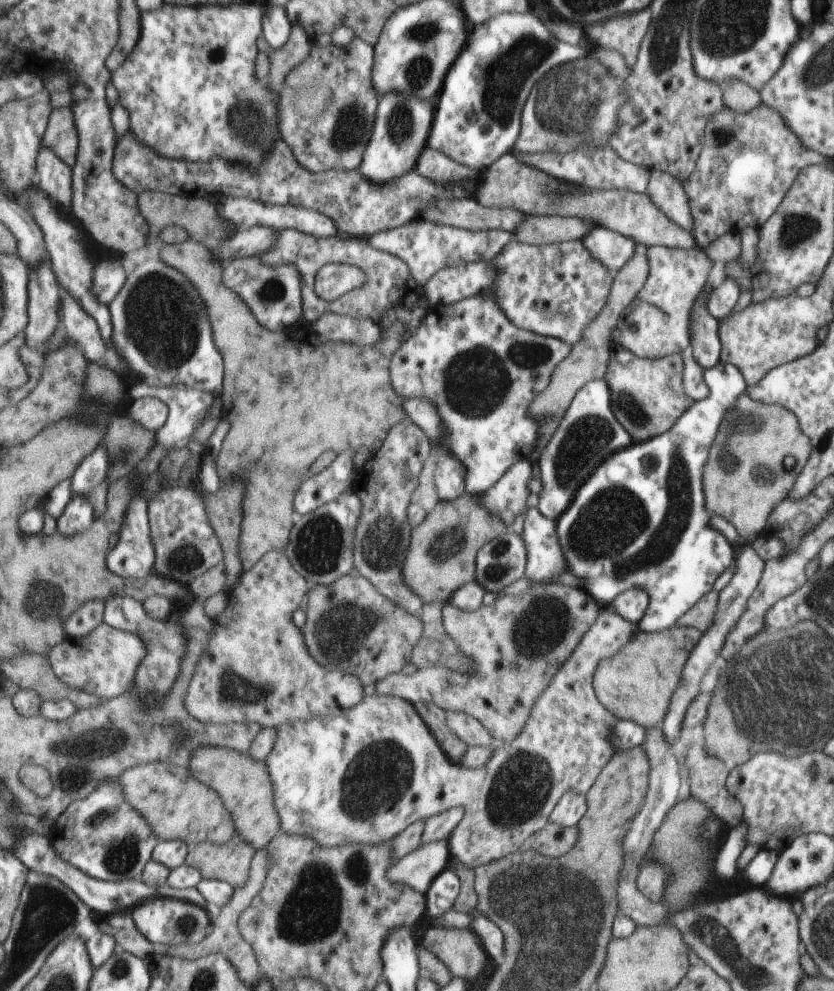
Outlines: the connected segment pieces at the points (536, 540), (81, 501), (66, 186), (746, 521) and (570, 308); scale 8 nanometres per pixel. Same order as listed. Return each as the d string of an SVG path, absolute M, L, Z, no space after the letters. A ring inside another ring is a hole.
M530 507L524 520L524 532L529 564L525 576L538 584L556 582L568 570L557 535L557 521L542 516L538 507Z
M76 494L70 506L59 520L59 530L64 536L76 536L86 532L96 522L96 508L92 506L90 496Z
M42 147L40 158L38 158L38 185L42 194L48 196L50 200L58 200L64 204L68 210L72 206L72 178L74 178L74 168L64 162L54 150Z
M748 390L740 394L736 402L736 412L731 411L726 422L734 426L740 440L730 444L730 452L726 452L722 460L714 460L708 469L706 508L730 521L746 539L749 535L759 535L777 504L789 496L810 458L812 445L810 436L802 432L801 420L790 410L752 400ZM782 424L798 424L798 428L790 432L790 428L782 428Z
M512 240L491 260L501 269L493 300L514 326L573 345L605 308L612 294L613 273L581 240L545 245Z

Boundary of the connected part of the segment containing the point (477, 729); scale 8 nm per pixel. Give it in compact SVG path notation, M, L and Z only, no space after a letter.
M451 710L445 711L445 714L448 729L468 747L484 748L495 743L488 729L473 716Z

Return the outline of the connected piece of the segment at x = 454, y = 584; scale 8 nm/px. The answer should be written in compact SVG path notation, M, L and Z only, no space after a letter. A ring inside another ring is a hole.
M465 492L458 500L438 501L426 519L414 528L404 577L424 605L450 601L454 591L476 580L478 552L509 530L498 516L481 507L480 498Z

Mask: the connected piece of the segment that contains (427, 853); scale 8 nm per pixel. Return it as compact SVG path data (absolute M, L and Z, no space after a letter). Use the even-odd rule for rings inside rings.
M448 841L422 843L417 851L407 854L389 868L389 879L394 881L394 884L410 886L424 895L430 883L448 864L451 857L448 846Z

